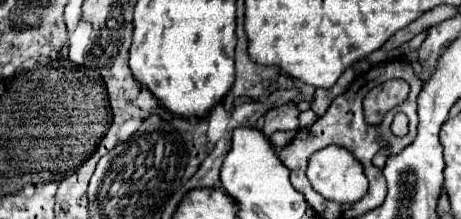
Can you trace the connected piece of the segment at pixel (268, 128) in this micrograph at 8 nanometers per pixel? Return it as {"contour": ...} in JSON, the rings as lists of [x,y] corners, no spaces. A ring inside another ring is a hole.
{"contour":[[[285,104],[279,110],[271,108],[265,118],[263,118],[263,126],[261,132],[269,138],[273,132],[277,130],[297,130],[299,128],[299,110],[293,104]]]}

